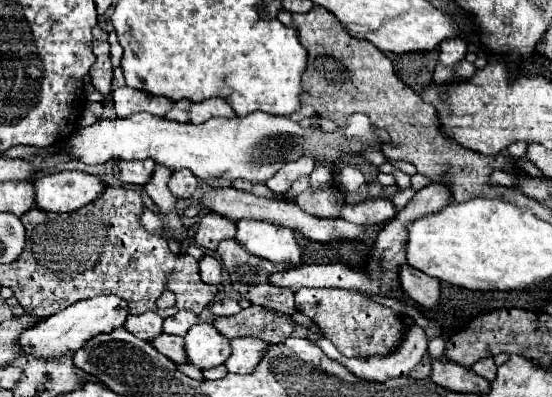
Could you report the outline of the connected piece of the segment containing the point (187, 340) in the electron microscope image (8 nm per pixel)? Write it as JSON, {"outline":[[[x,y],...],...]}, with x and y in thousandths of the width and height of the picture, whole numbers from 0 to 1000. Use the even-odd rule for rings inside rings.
{"outline":[[[362,811],[351,816],[333,846],[333,882],[341,897],[341,917],[377,932],[399,922],[417,897],[413,851],[406,851],[384,816]]]}

